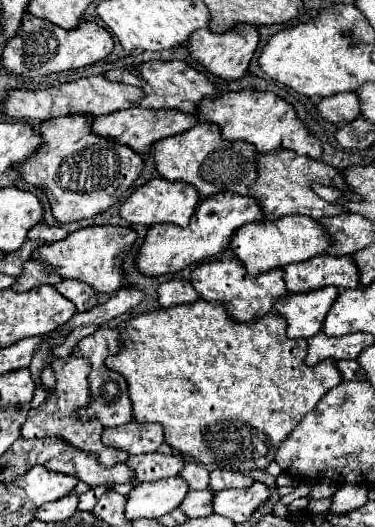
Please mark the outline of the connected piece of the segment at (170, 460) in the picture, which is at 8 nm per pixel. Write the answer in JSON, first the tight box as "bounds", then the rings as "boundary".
{"bounds":[126,453,184,483],"boundary":[[[146,453],[146,455],[128,457],[126,465],[136,473],[136,479],[142,483],[142,481],[158,481],[178,475],[180,469],[184,467],[184,459],[180,455]]]}

